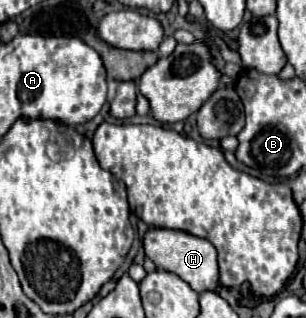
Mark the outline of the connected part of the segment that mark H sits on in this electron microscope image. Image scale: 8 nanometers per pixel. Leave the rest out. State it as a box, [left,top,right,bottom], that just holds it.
[144,228,218,294]

